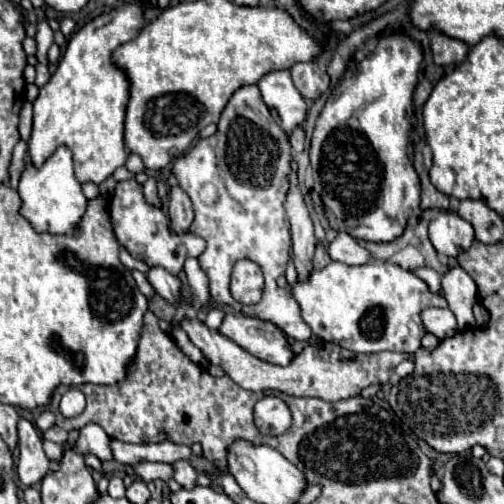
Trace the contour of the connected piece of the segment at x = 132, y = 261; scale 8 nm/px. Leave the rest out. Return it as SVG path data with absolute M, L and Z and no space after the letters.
M121 248L121 252L119 252L119 258L121 258L121 262L123 262L123 266L125 268L129 268L129 270L139 270L139 272L147 272L147 264L143 264L143 262L139 262L137 258L133 258L125 248Z

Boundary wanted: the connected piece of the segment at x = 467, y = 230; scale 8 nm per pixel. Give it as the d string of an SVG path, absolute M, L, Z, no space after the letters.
M439 212L429 224L429 240L439 254L445 256L459 256L465 252L473 240L473 226L457 216L456 212Z

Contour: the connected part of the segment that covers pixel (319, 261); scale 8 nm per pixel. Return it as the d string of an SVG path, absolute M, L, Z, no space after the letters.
M317 244L317 246L315 246L315 256L313 256L313 266L315 266L315 268L323 268L323 266L329 264L329 262L331 262L331 258L329 258L325 246L323 246L323 244Z

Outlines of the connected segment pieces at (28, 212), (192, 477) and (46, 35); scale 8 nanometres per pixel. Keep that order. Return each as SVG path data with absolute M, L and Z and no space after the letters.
M59 146L53 156L45 160L45 164L37 170L31 164L25 164L25 172L19 180L19 196L23 200L23 216L37 232L49 234L69 234L75 236L79 232L79 222L87 210L87 198L81 192L81 184L73 174L71 150Z
M187 460L173 462L173 470L175 470L175 476L173 478L177 480L177 484L181 484L181 488L185 488L185 490L195 488L195 482L197 482L199 472Z
M39 22L39 24L37 24L35 40L37 40L37 60L47 66L47 64L49 64L49 60L47 60L47 50L49 50L49 46L53 44L53 30L49 28L47 22Z

